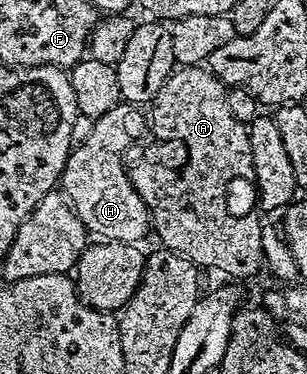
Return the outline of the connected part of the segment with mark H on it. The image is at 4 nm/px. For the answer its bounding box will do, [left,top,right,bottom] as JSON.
[60,103,152,245]

